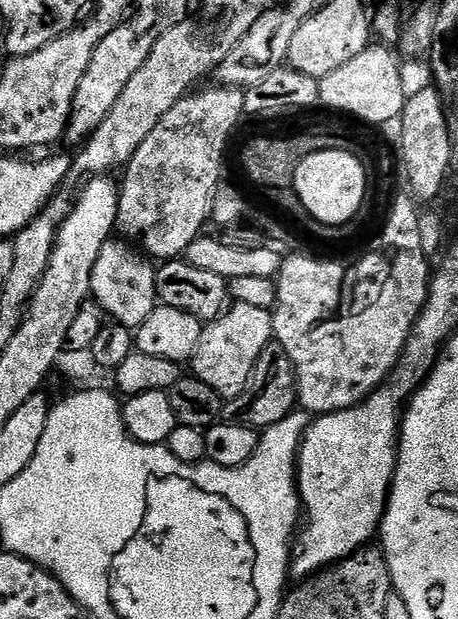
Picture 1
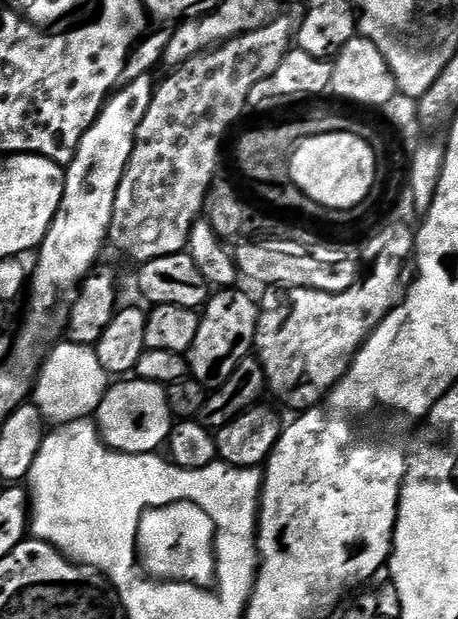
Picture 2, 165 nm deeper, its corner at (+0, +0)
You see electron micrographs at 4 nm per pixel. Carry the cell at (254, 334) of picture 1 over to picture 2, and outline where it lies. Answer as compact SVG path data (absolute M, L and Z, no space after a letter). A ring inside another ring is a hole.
M233 286L213 291L209 295L208 303L200 312L200 325L194 337L194 346L190 346L186 354L191 379L197 380L206 390L221 388L226 378L238 370L238 362L249 356L256 343L260 305L238 289Z

